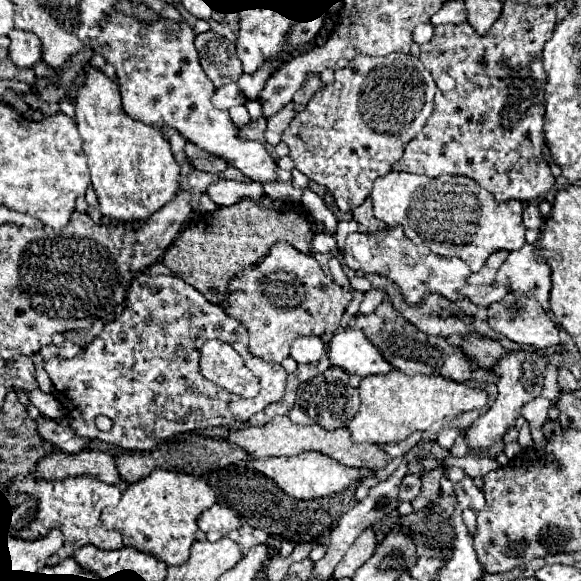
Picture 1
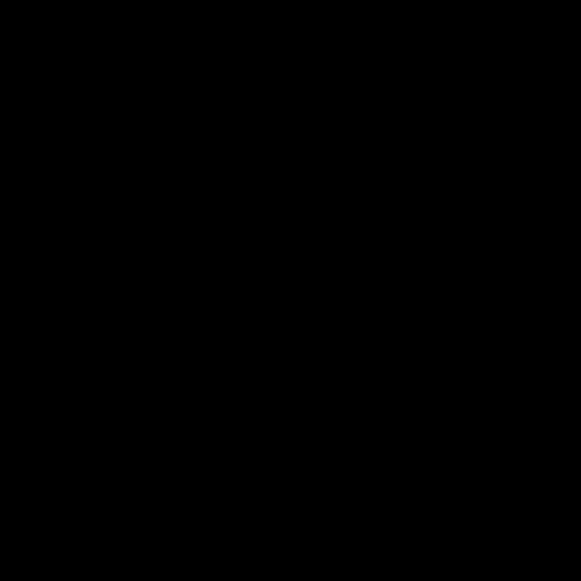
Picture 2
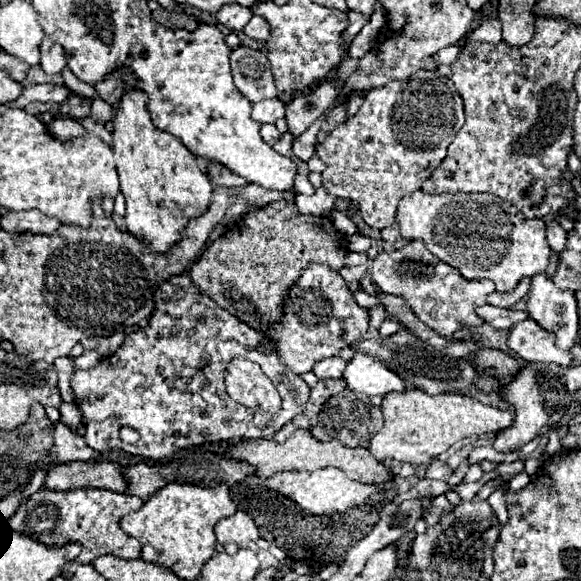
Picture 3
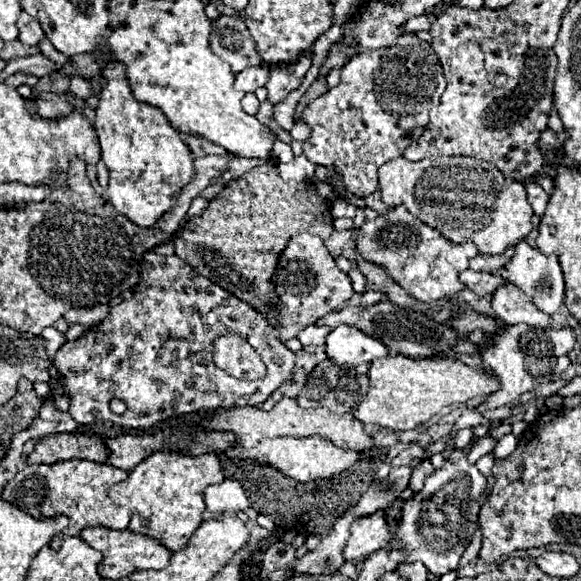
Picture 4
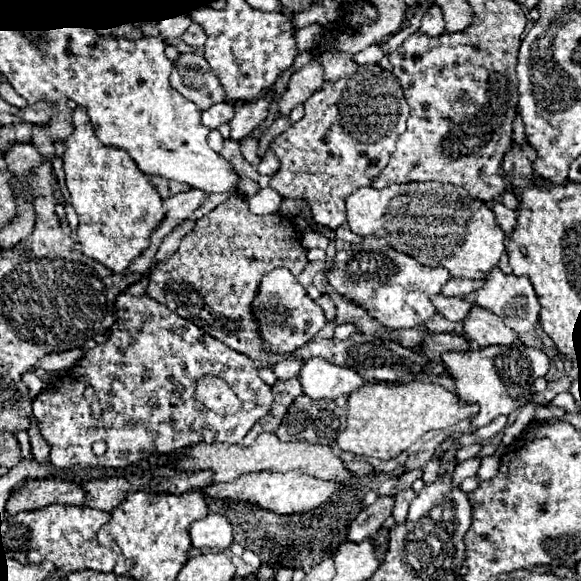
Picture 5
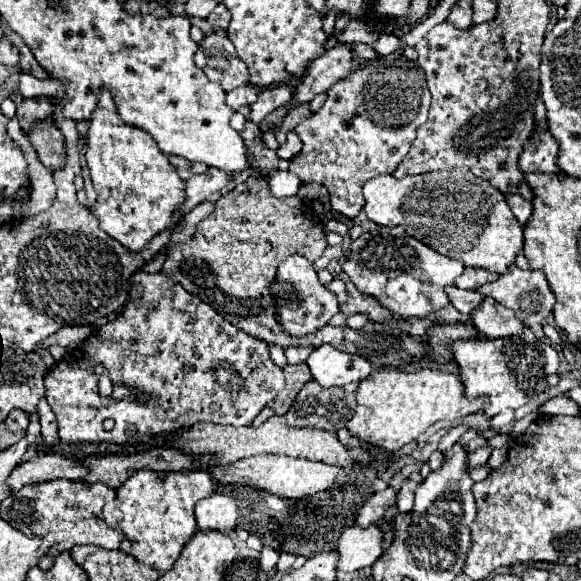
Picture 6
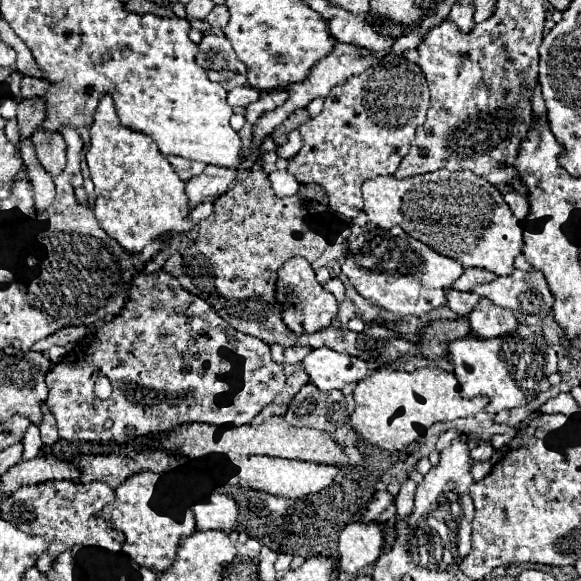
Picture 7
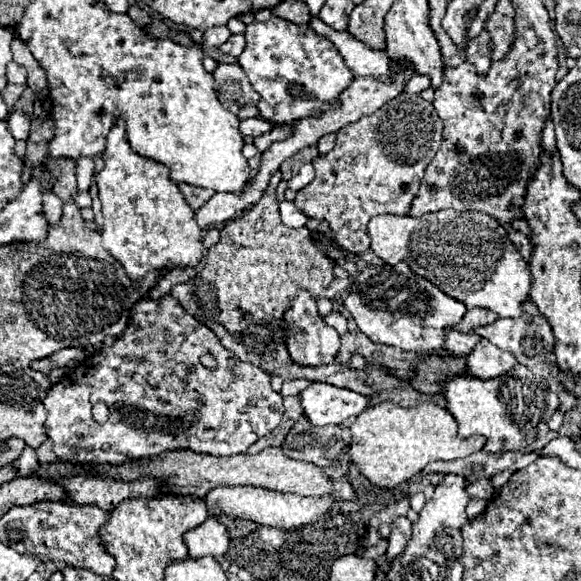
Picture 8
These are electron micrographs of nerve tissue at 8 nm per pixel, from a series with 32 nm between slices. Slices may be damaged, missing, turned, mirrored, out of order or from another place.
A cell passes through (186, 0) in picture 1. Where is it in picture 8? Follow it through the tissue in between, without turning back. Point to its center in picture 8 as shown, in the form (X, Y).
(216, 36)

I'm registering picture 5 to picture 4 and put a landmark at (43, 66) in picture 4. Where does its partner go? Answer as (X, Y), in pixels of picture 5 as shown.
(7, 112)

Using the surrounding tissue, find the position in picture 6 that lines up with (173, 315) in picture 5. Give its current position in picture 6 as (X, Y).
(188, 294)

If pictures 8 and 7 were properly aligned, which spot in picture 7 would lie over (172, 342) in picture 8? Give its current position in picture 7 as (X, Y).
(170, 316)

